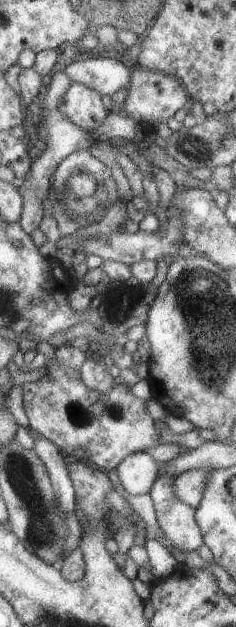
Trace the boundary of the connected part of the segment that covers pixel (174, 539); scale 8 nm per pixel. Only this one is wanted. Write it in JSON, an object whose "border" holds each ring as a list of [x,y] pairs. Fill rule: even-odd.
{"border":[[[158,470],[158,476],[153,481],[148,494],[154,506],[154,513],[156,514],[156,524],[164,539],[170,543],[173,548],[180,550],[181,552],[196,551],[202,544],[203,539],[193,518],[194,509],[186,504],[180,503],[174,497],[171,490],[171,483],[174,477],[162,475]]]}

